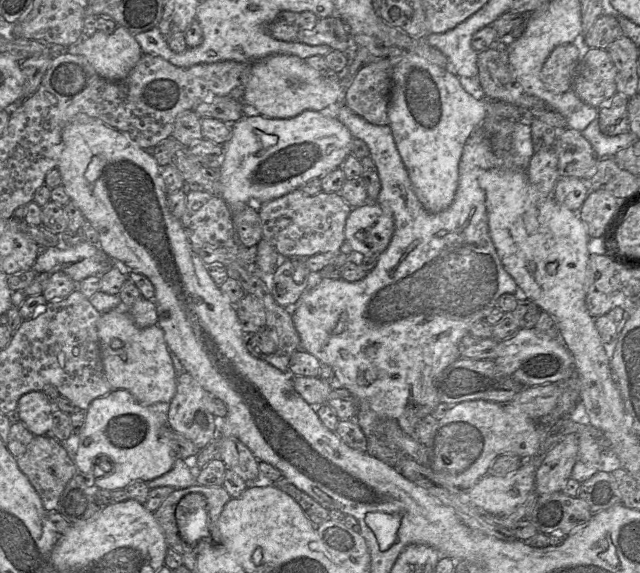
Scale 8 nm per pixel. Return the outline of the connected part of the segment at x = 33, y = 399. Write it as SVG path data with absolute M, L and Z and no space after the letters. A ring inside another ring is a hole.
M30 391L18 401L19 422L34 436L48 435L52 428L54 405L42 391Z

